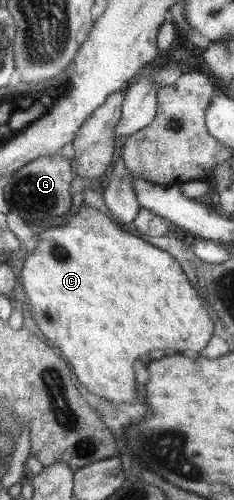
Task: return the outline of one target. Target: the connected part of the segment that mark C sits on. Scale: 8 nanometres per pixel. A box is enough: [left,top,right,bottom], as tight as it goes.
[20,205,212,402]

